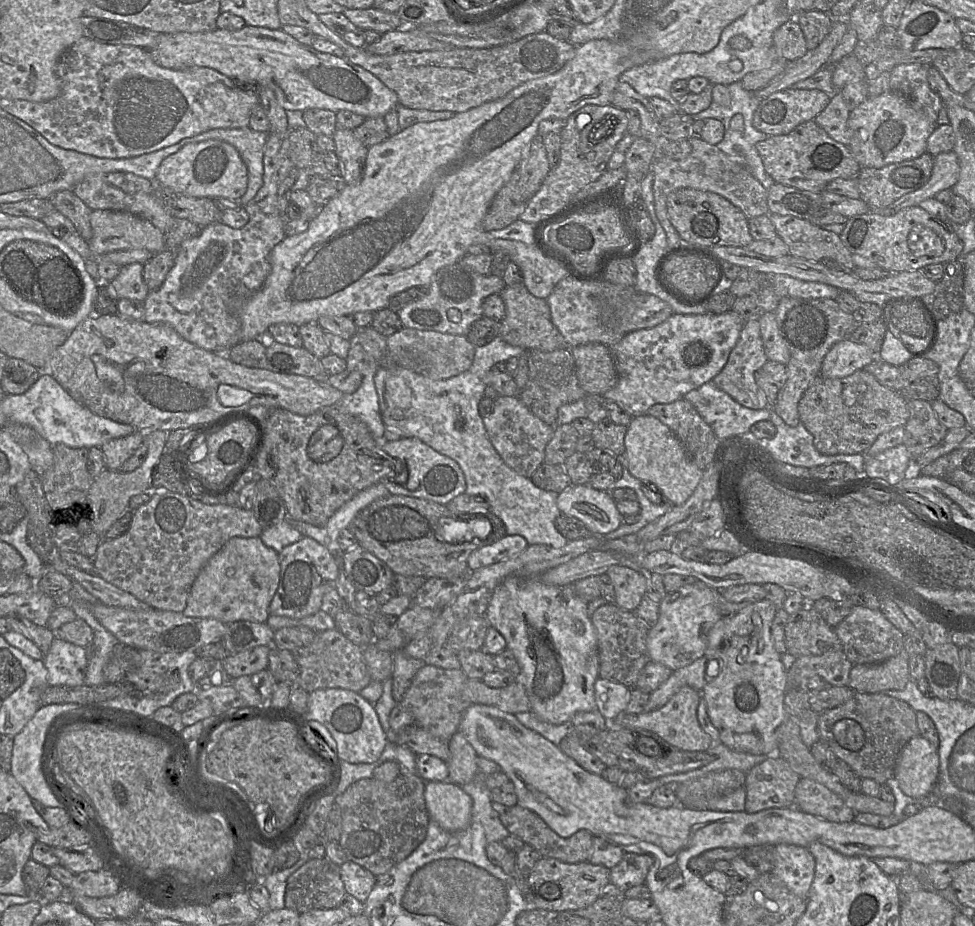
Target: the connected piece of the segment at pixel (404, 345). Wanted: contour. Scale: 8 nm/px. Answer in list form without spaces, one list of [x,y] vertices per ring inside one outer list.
[[[404,328],[386,338],[391,364],[433,380],[443,380],[467,371],[473,362],[475,347],[465,336],[436,331]]]

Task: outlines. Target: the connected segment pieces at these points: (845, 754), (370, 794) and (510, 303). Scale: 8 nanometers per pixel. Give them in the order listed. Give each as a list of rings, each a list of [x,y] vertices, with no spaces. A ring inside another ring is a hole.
[[[854,692],[845,703],[818,714],[817,731],[820,740],[831,748],[838,759],[847,763],[860,778],[872,779],[878,784],[894,777],[901,750],[913,737],[919,736],[916,712],[908,703],[884,693]]]
[[[416,773],[399,775],[386,783],[373,777],[352,783],[343,793],[335,797],[342,818],[342,832],[338,841],[348,860],[369,870],[376,877],[409,856],[425,839],[429,814],[424,799],[425,781]]]
[[[523,283],[506,286],[499,294],[505,304],[505,316],[500,321],[498,335],[503,341],[525,350],[543,352],[567,348],[563,336],[551,321],[550,309],[545,299],[533,296]]]

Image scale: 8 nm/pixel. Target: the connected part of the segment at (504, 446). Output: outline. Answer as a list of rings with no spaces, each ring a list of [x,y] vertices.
[[[498,396],[491,413],[482,418],[488,438],[502,461],[517,474],[530,478],[543,463],[544,450],[554,426],[537,418],[518,397]]]

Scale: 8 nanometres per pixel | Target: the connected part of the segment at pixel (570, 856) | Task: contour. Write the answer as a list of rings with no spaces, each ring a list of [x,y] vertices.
[[[518,804],[507,808],[504,813],[500,814],[503,826],[511,835],[520,838],[525,844],[531,845],[541,858],[555,858],[569,864],[589,862],[594,837],[589,831],[579,830],[572,836],[563,838],[556,834],[535,812]]]

